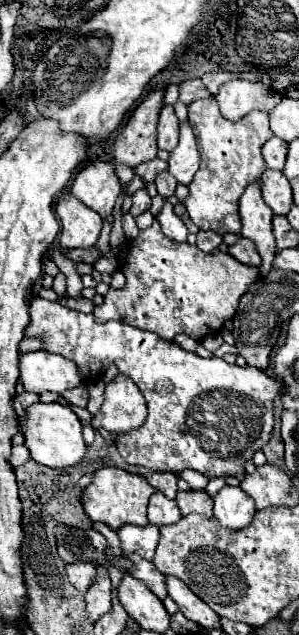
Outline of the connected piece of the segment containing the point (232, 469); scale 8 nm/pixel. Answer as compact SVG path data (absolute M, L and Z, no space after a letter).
M33 297L29 305L31 321L25 329L27 337L43 339L43 349L57 353L77 363L79 373L85 381L101 377L109 363L119 367L119 373L131 377L147 401L147 419L139 429L121 433L115 437L115 445L121 457L131 465L143 465L153 471L169 471L179 475L185 469L195 469L207 477L233 475L245 477L243 463L253 457L257 449L269 441L273 431L273 401L283 393L283 381L269 377L255 367L229 365L219 357L203 359L197 353L189 353L171 341L163 341L151 331L141 331L121 321L95 323L93 315L79 313L61 303L53 303L41 297Z

